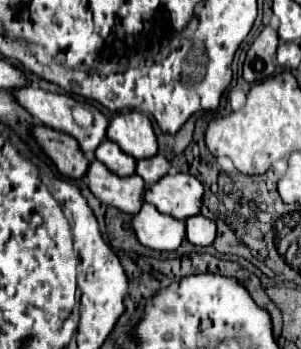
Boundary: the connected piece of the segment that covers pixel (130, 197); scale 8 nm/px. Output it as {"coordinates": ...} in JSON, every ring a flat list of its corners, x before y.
{"coordinates":[[91,159,85,177,89,181,89,191,107,205,113,205,125,213,133,213,143,203,145,183,143,179,139,179,139,175,117,177,109,173,103,163]]}

